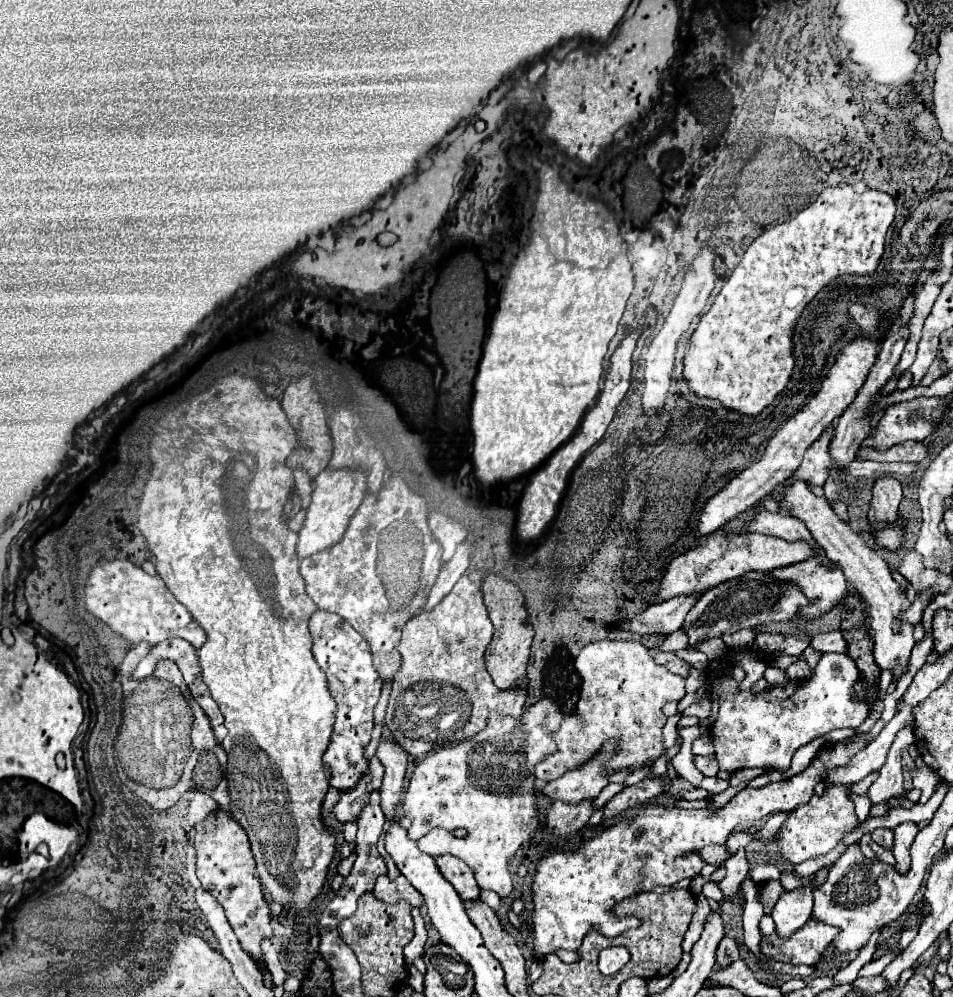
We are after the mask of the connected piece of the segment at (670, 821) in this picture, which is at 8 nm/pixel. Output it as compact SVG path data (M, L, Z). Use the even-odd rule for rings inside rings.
M855 736L853 740L837 742L837 744L827 744L821 748L817 758L803 770L801 774L793 776L789 782L777 782L777 784L767 784L761 788L751 788L747 786L743 792L739 792L729 804L725 804L721 810L679 810L675 806L645 806L639 816L635 816L631 822L621 822L619 826L611 826L603 830L597 838L591 838L585 842L575 852L565 852L565 850L555 850L547 852L537 866L537 874L533 880L533 958L543 960L547 954L555 954L559 948L563 950L577 950L581 946L583 936L595 926L599 932L603 932L607 938L619 936L619 932L625 932L627 928L637 928L639 920L635 918L617 918L611 908L633 894L639 892L649 892L655 886L673 886L683 878L693 878L701 872L703 862L699 860L699 854L695 850L709 846L709 844L725 844L729 834L741 824L747 826L759 818L765 818L773 812L791 812L799 804L807 804L813 796L813 788L819 782L819 772L827 772L827 768L837 768L839 764L845 764L849 756L859 752L859 748L865 748L863 736Z

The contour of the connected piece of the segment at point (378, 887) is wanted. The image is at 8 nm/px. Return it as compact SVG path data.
M379 876L377 884L373 888L373 894L387 904L395 904L401 898L407 900L411 906L421 906L423 904L423 896L407 882L405 876L399 876L397 880L391 880L389 876Z

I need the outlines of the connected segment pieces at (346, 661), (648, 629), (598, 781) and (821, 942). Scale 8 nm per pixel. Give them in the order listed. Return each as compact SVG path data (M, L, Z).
M331 614L331 620L337 622L333 634L323 638L315 638L313 642L313 656L321 670L327 674L329 692L337 702L337 720L331 736L331 744L323 756L323 762L331 770L329 784L341 792L349 792L357 786L357 782L367 774L369 760L363 756L365 746L371 742L371 730L373 730L373 710L379 702L383 680L377 674L373 666L373 656L369 650L367 640L341 616Z
M677 596L645 608L641 614L625 620L621 628L635 634L671 634L683 626L683 620L693 604L693 598Z
M609 740L603 750L593 756L583 768L563 774L559 780L547 782L541 790L551 800L563 800L567 804L579 804L583 800L593 800L609 784L609 778L603 776L603 762L611 760L615 752L615 742Z
M811 918L803 928L799 928L787 938L781 938L777 932L773 932L771 936L761 936L759 950L763 956L759 958L759 966L777 978L781 978L781 974L777 974L771 968L769 958L793 966L799 964L817 966L837 934L839 934L837 926L829 926L821 920Z

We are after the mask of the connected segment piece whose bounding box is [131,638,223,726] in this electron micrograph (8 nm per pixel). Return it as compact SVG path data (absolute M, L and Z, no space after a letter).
M171 638L171 640L159 642L139 662L139 666L133 670L131 678L133 680L143 680L143 678L151 676L159 660L171 660L171 662L175 662L179 666L179 670L183 672L183 678L185 678L185 682L189 686L191 696L197 700L197 704L209 716L211 726L223 724L223 714L221 714L219 706L215 704L215 700L211 698L209 688L201 680L201 666L199 666L199 660L197 660L197 652L191 648L191 644L185 644L185 640L179 640L179 638Z

